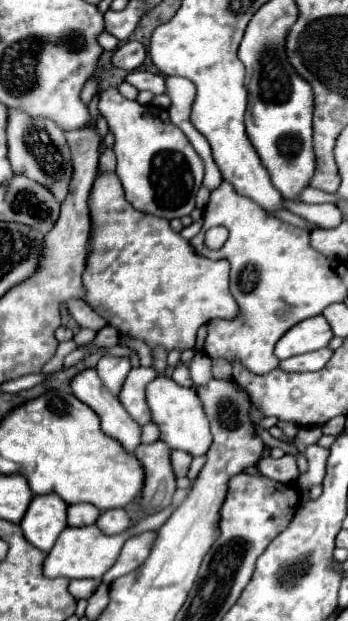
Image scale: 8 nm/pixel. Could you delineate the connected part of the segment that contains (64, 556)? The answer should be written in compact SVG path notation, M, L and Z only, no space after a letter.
M190 485L187 489L176 489L173 496L173 503L159 513L147 516L137 522L122 534L114 534L108 536L104 534L100 528L92 526L80 526L80 528L64 528L62 534L58 536L54 548L48 552L46 560L44 560L44 576L48 578L102 578L116 562L116 558L120 556L120 550L124 546L124 542L132 536L139 535L143 532L159 529L164 522L170 517L175 508L177 508L184 498L190 492Z

